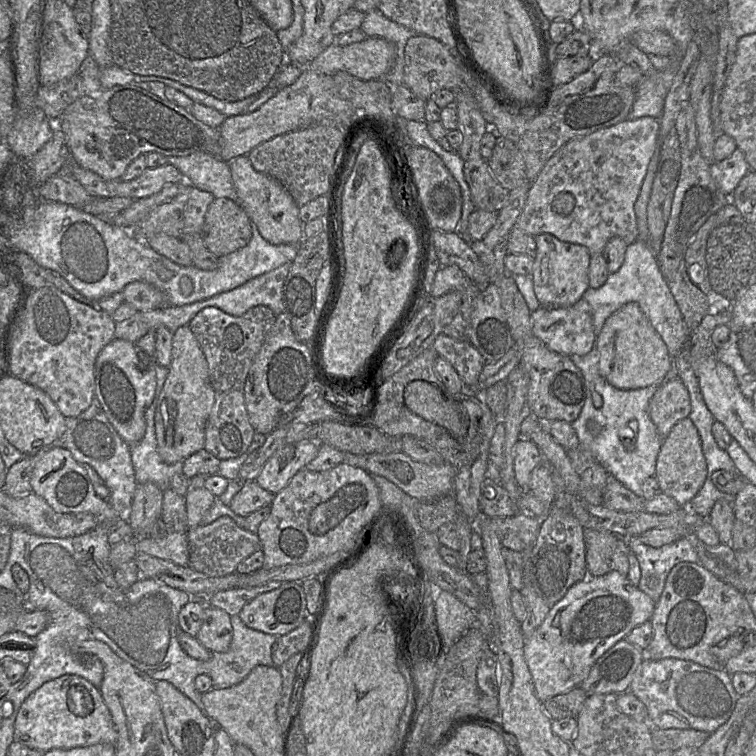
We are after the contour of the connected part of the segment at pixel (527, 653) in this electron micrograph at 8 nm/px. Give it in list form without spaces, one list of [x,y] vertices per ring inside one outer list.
[[[617,571],[599,577],[588,577],[574,584],[566,595],[550,608],[533,635],[525,640],[524,658],[533,679],[537,698],[544,702],[550,697],[578,687],[606,651],[624,639],[635,627],[651,620],[655,607],[655,601]]]

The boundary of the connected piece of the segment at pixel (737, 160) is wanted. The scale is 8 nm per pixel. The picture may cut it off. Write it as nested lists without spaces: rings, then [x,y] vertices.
[[[738,148],[729,157],[710,163],[712,178],[727,195],[731,195],[742,177],[750,170],[743,152]]]

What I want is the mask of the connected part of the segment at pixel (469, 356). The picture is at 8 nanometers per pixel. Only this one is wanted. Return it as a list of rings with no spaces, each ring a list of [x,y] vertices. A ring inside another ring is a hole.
[[[440,333],[432,347],[439,357],[453,366],[465,387],[475,387],[485,361],[468,340],[457,340]]]

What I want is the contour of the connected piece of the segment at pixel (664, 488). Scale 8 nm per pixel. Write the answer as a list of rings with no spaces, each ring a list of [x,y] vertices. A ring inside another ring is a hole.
[[[689,418],[679,421],[663,440],[659,452],[655,477],[661,492],[672,497],[681,507],[688,507],[707,478],[707,463],[703,453],[700,435]]]

